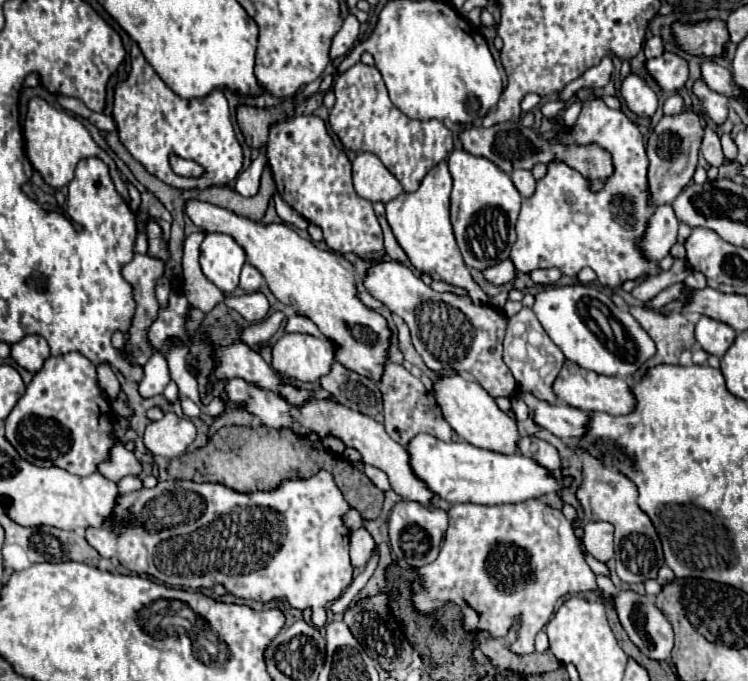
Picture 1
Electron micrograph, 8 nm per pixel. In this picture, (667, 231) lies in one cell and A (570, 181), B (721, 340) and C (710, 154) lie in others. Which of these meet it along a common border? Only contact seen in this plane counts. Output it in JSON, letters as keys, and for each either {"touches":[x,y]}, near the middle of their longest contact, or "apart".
{"A":{"touches":[644,235]},"B":"apart","C":"apart"}

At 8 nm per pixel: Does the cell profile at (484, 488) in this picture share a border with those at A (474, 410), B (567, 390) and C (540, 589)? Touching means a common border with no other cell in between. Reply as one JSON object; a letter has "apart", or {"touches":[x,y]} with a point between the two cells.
{"A":{"touches":[485,448]},"B":"apart","C":{"touches":[495,504]}}

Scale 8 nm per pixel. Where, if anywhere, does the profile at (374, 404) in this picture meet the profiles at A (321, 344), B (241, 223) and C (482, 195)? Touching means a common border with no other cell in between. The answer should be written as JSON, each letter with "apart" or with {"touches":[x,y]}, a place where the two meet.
{"A":{"touches":[328,372]},"B":{"touches":[355,371]},"C":"apart"}

